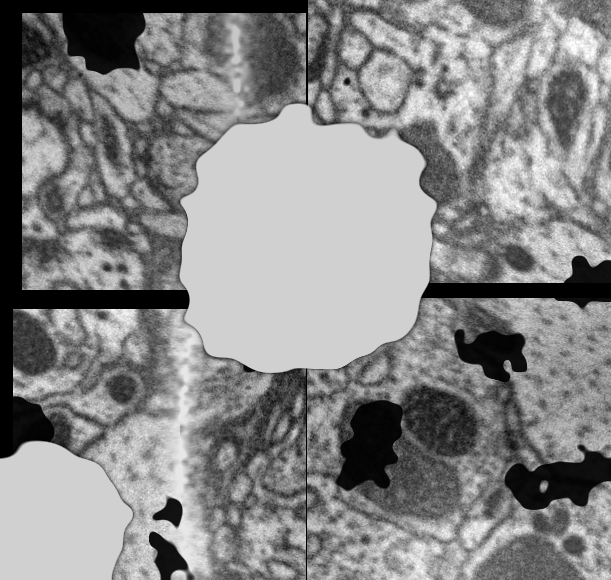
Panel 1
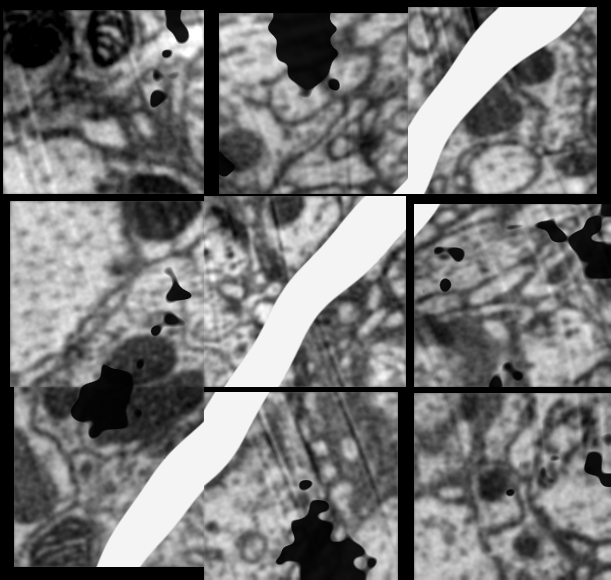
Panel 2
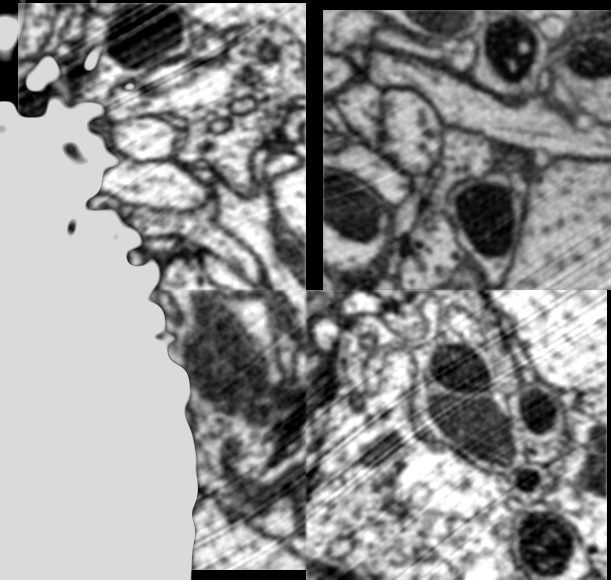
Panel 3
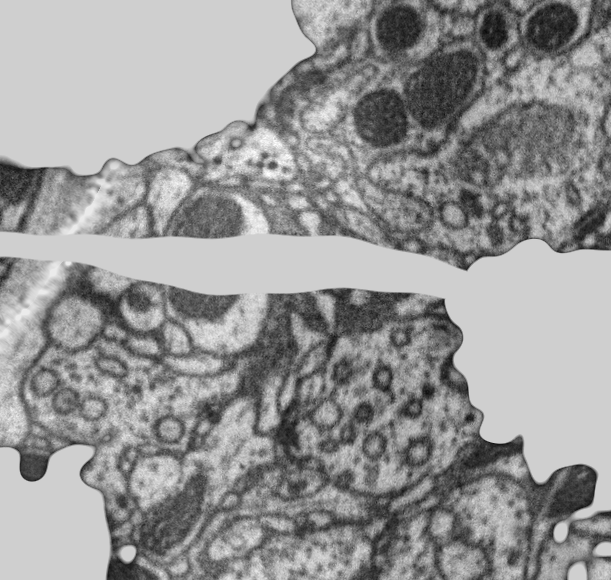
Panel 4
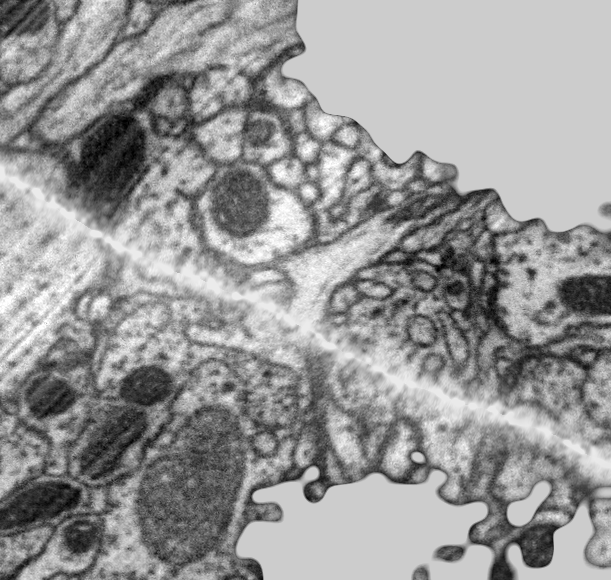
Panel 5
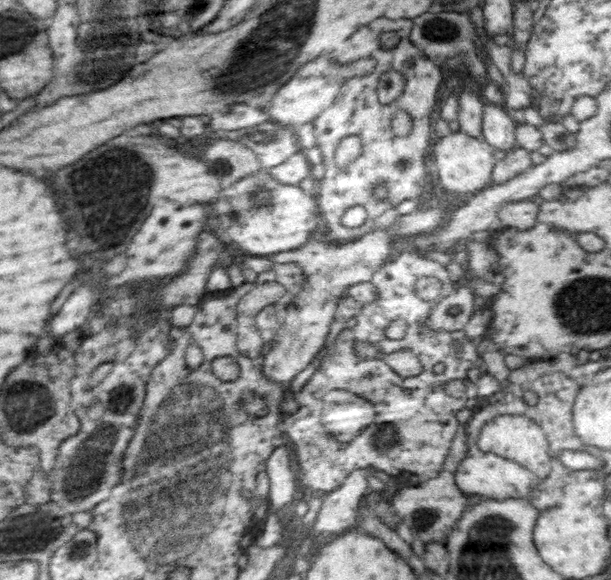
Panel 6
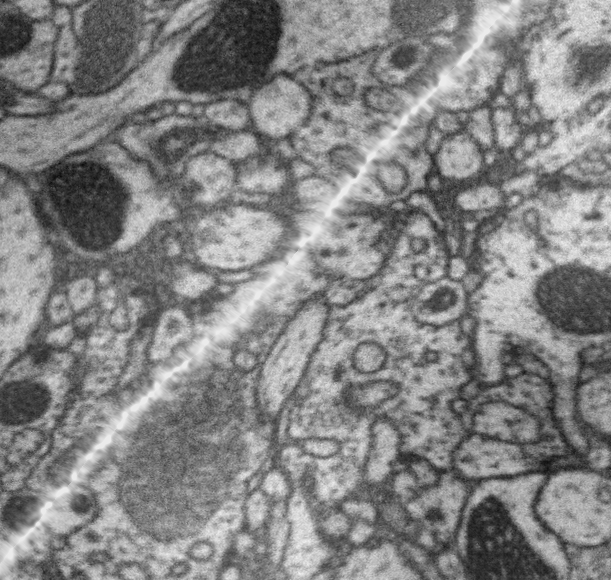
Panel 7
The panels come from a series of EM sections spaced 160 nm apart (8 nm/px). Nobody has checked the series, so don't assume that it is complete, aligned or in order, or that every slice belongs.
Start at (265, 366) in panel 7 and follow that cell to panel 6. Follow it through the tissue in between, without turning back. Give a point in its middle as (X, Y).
(328, 268)

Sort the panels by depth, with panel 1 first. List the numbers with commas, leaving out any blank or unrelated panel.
1, 2, 3, 4, 5, 6, 7

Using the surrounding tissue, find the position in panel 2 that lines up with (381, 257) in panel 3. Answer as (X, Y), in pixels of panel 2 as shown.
(253, 252)

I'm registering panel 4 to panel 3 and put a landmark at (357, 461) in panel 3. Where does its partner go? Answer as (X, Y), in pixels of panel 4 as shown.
(477, 227)

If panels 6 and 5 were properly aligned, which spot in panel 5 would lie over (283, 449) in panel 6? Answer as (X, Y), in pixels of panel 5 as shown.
(297, 466)

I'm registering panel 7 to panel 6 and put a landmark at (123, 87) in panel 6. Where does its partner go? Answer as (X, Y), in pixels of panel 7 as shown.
(123, 78)

